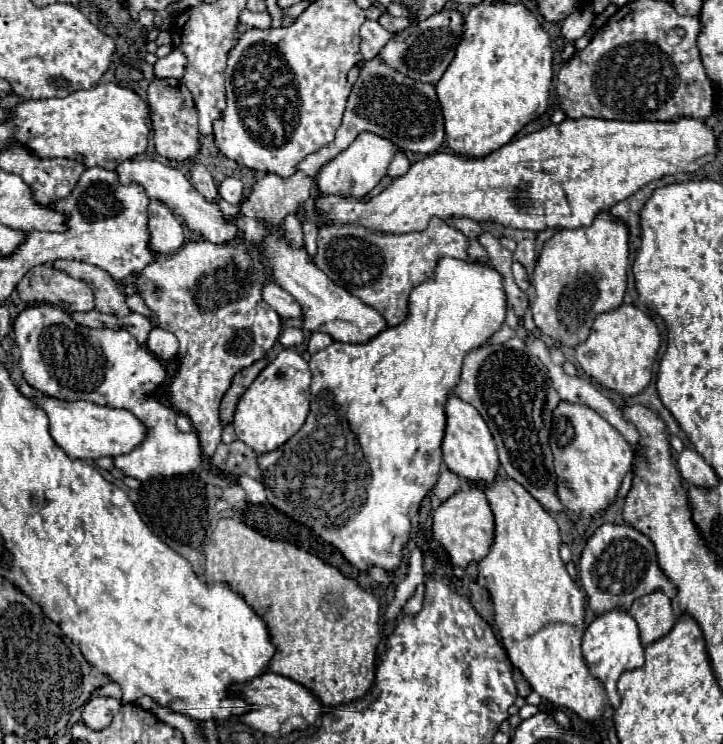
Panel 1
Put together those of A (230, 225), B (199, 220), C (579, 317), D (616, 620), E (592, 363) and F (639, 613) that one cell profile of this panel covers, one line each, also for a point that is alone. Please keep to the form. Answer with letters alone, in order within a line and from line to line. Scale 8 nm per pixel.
A B
C
D
E
F

